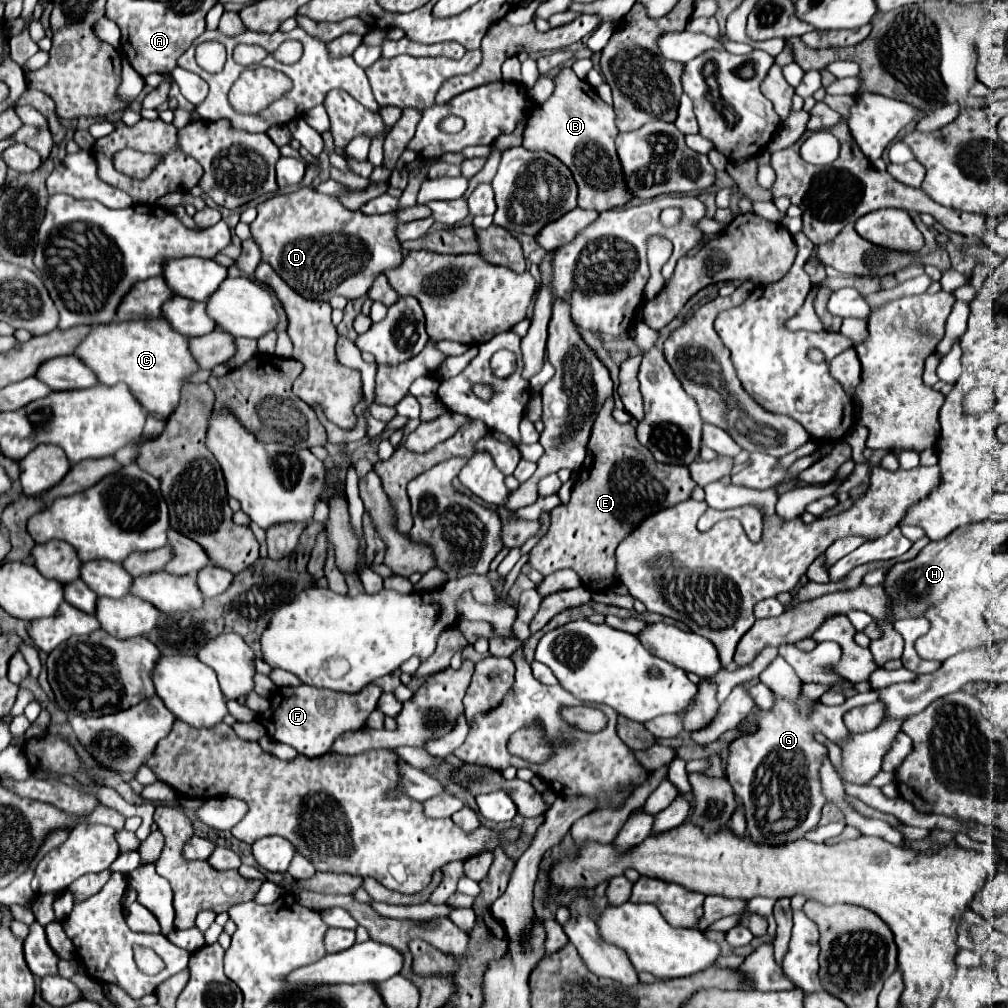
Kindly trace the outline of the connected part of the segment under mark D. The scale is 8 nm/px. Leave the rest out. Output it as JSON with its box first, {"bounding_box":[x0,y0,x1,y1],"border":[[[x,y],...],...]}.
{"bounding_box":[251,188,403,300],"border":[[[309,188],[273,196],[259,204],[257,212],[257,218],[251,222],[251,234],[261,246],[263,260],[269,262],[289,286],[293,286],[301,296],[309,300],[329,300],[335,294],[345,298],[361,298],[369,292],[373,280],[379,274],[395,270],[395,266],[401,266],[403,262],[401,244],[395,234],[397,220],[393,214],[367,216],[359,210],[345,208],[337,196],[319,194]]]}

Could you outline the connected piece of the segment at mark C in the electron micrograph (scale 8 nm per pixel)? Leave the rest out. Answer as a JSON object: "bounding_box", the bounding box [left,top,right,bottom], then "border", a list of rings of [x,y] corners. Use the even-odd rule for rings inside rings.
{"bounding_box":[75,318,201,418],"border":[[[165,318],[93,326],[75,356],[79,356],[97,374],[101,384],[113,386],[117,382],[125,382],[147,412],[155,412],[165,418],[169,418],[169,414],[179,406],[181,390],[189,382],[187,378],[201,370],[189,350],[189,338],[173,330]]]}

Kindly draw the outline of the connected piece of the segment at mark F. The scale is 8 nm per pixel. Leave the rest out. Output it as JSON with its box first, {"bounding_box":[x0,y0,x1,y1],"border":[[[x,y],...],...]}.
{"bounding_box":[259,684,383,758],"border":[[[307,684],[297,688],[279,688],[271,696],[269,716],[265,720],[261,718],[259,722],[267,728],[267,734],[277,742],[293,746],[303,756],[317,758],[331,750],[331,744],[339,734],[363,728],[367,716],[377,708],[381,692],[383,690],[373,684],[369,684],[365,690],[357,694],[345,694]]]}

